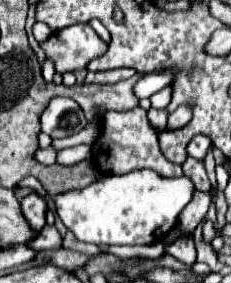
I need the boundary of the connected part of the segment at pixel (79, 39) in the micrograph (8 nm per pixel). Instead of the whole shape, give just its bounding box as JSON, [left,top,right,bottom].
[42,23,108,71]

